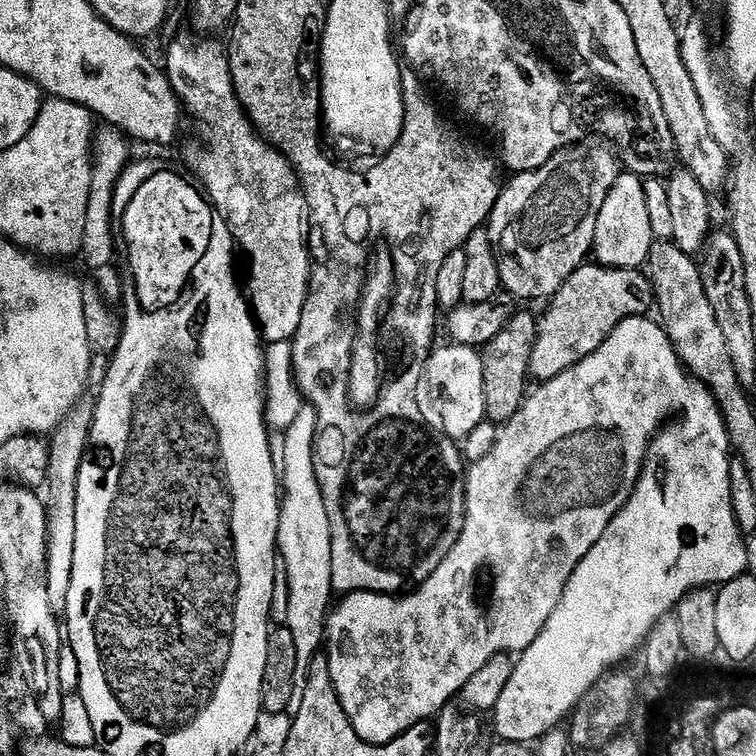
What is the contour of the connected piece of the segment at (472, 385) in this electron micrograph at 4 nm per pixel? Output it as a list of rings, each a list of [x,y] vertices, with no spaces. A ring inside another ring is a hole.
[[[449,343],[435,347],[424,364],[423,376],[414,386],[416,406],[422,421],[433,433],[463,441],[474,427],[485,421],[485,386],[482,382],[482,360],[473,345]]]

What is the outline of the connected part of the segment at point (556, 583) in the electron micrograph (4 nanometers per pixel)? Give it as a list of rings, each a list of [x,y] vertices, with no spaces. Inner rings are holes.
[[[647,315],[643,316],[631,316],[626,318],[621,322],[621,324],[616,327],[615,330],[606,338],[606,342],[602,342],[602,346],[598,346],[598,350],[594,350],[594,354],[590,354],[582,362],[578,362],[570,370],[566,370],[562,374],[558,374],[552,380],[545,380],[539,385],[540,388],[536,393],[529,395],[525,399],[524,403],[520,405],[520,408],[513,416],[511,416],[506,423],[499,429],[498,435],[496,437],[496,445],[494,450],[490,454],[486,454],[486,458],[475,461],[467,469],[464,478],[464,525],[462,526],[462,534],[458,538],[458,542],[454,546],[454,550],[450,550],[450,554],[446,554],[446,558],[442,558],[442,562],[438,566],[438,570],[434,570],[434,574],[430,574],[430,578],[426,578],[426,582],[420,587],[420,596],[415,596],[415,594],[409,591],[407,594],[401,595],[397,598],[395,595],[372,595],[371,592],[352,592],[345,595],[343,599],[339,601],[329,611],[328,618],[326,621],[326,655],[328,657],[328,665],[330,666],[330,678],[334,682],[334,690],[338,694],[338,698],[342,702],[342,710],[346,710],[346,714],[350,718],[350,722],[354,726],[354,730],[367,744],[385,744],[390,742],[395,736],[401,736],[402,733],[408,732],[411,728],[415,728],[419,725],[423,725],[428,722],[431,716],[436,716],[452,699],[456,700],[457,697],[461,695],[463,688],[470,678],[477,674],[478,670],[482,666],[486,665],[486,662],[490,661],[490,658],[494,658],[495,655],[502,655],[504,653],[509,654],[519,654],[527,650],[528,647],[534,642],[534,638],[538,638],[538,634],[546,626],[546,622],[550,618],[550,614],[554,614],[554,610],[558,606],[558,602],[562,598],[562,594],[566,590],[566,586],[570,582],[570,578],[574,574],[574,570],[578,566],[578,562],[582,562],[582,558],[586,558],[586,554],[590,554],[590,550],[594,546],[594,542],[598,542],[598,538],[602,538],[602,534],[606,530],[606,526],[610,526],[610,522],[618,514],[618,510],[622,510],[622,506],[626,506],[626,502],[630,498],[630,494],[634,490],[634,486],[638,482],[640,477],[640,471],[644,469],[644,459],[648,456],[648,447],[652,444],[652,437],[659,433],[662,425],[677,411],[678,405],[681,403],[682,396],[679,396],[679,392],[684,388],[684,376],[686,377],[686,369],[681,364],[678,354],[672,348],[670,338],[664,332],[663,328],[655,319],[648,320]],[[492,564],[490,570],[496,571],[496,600],[492,600],[492,609],[490,609],[490,618],[484,617],[480,608],[475,608],[471,602],[473,596],[473,572],[476,569],[481,569],[481,565]]]

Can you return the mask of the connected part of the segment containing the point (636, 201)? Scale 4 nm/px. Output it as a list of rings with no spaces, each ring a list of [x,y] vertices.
[[[622,172],[600,208],[592,244],[593,257],[601,267],[639,269],[645,265],[654,241],[645,204],[643,179],[639,175]]]

